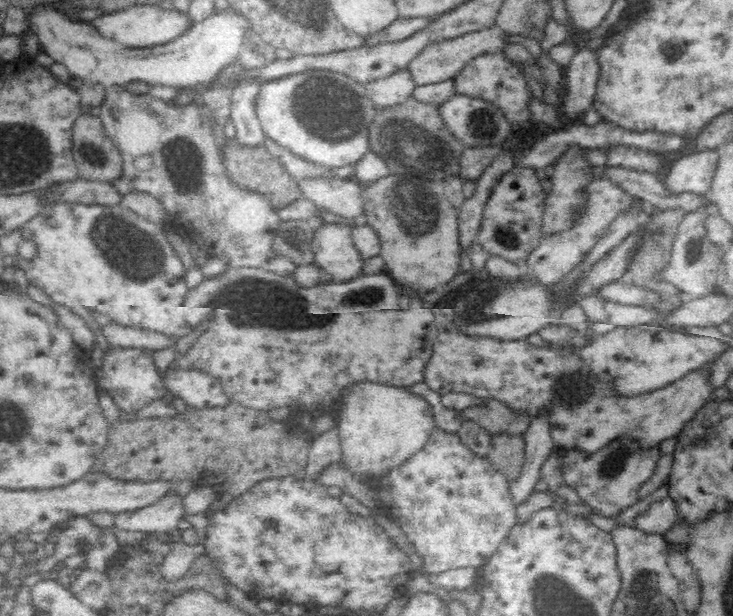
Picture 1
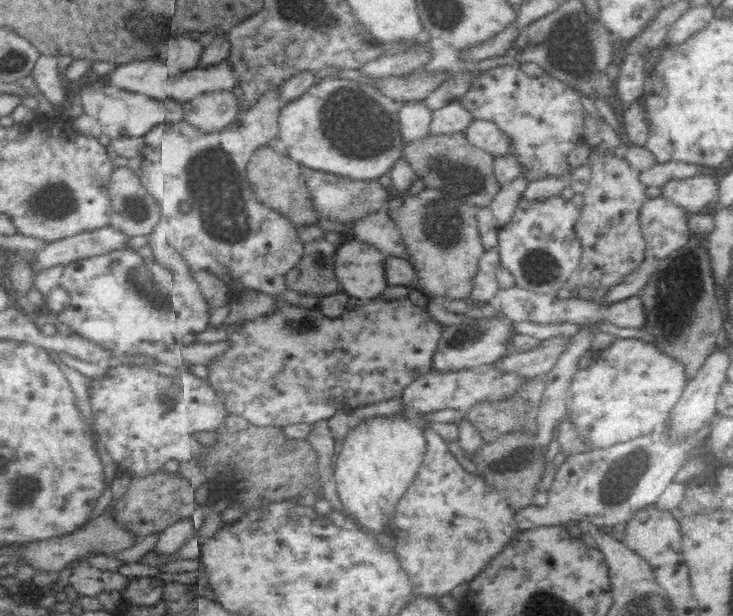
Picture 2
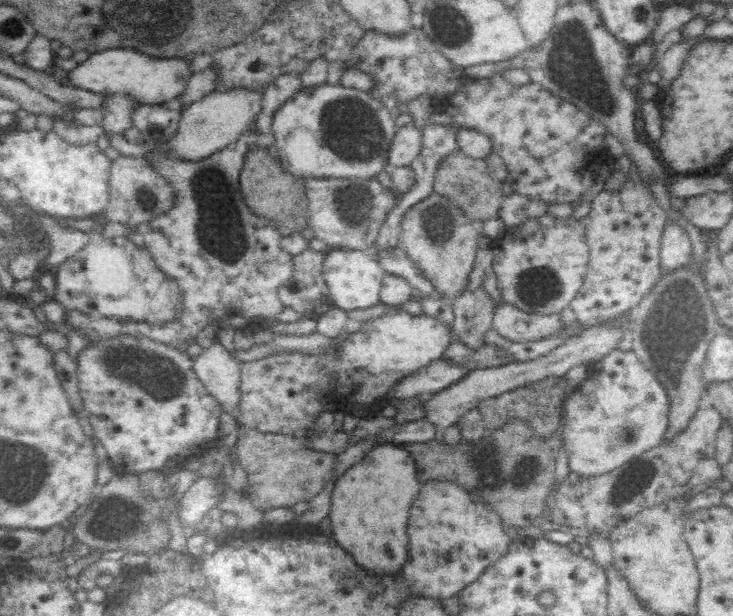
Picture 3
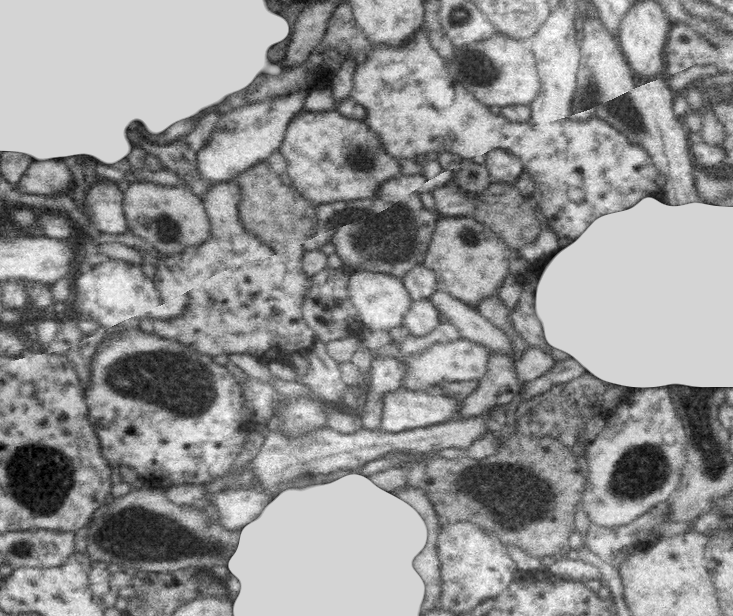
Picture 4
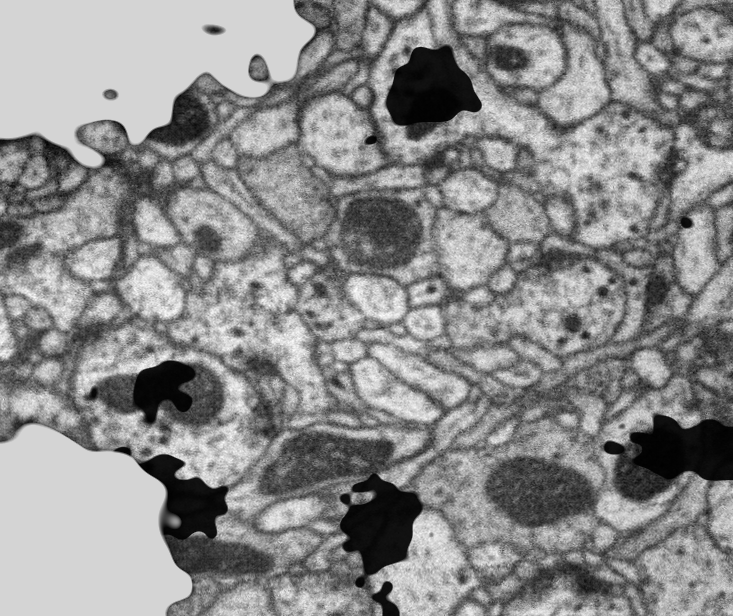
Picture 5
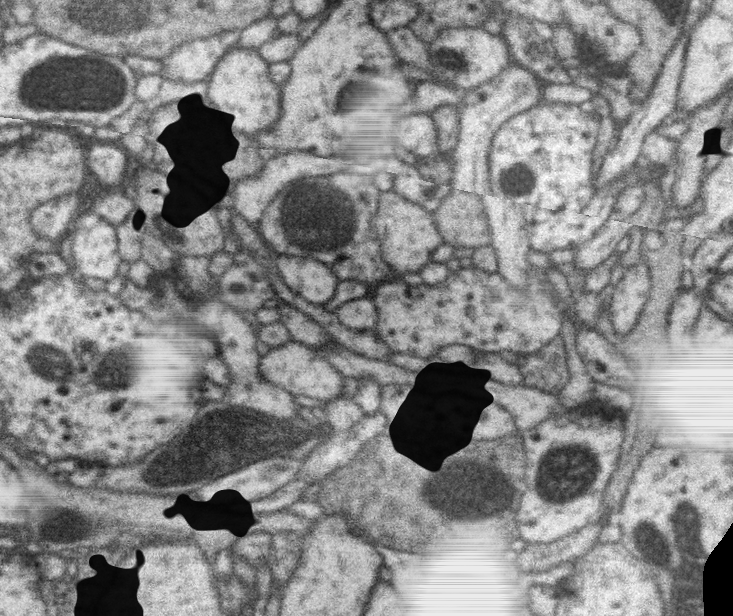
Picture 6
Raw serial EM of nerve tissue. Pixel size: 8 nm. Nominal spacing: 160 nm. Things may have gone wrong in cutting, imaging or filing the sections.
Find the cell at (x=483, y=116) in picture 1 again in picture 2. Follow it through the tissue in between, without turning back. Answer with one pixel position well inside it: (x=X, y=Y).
(x=486, y=136)

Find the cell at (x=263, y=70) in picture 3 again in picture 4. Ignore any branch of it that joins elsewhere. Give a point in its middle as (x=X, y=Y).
(x=343, y=37)

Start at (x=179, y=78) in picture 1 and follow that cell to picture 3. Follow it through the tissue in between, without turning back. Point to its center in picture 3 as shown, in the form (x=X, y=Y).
(x=117, y=118)

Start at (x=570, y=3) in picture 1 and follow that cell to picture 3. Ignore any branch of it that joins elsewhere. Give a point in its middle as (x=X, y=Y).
(x=629, y=15)

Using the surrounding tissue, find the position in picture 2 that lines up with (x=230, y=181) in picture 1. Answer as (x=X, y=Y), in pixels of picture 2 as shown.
(x=262, y=204)

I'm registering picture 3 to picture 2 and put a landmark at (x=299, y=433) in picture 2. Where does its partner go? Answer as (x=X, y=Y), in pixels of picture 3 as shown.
(x=299, y=446)

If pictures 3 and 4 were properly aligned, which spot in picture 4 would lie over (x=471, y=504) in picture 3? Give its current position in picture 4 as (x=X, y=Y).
(x=492, y=533)

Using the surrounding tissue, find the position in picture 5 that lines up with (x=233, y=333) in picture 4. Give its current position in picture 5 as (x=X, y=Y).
(x=243, y=342)

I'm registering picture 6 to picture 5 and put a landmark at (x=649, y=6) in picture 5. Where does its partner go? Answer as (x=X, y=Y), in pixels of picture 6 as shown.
(x=579, y=9)

